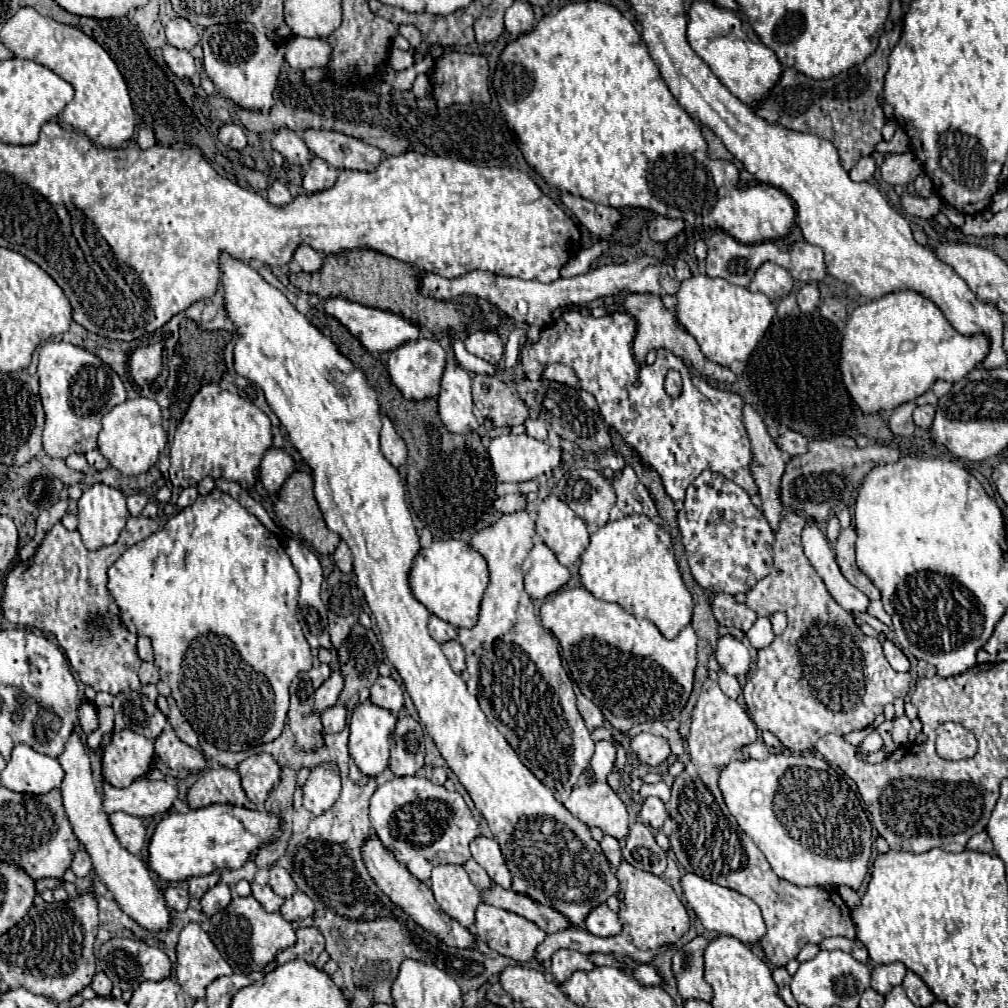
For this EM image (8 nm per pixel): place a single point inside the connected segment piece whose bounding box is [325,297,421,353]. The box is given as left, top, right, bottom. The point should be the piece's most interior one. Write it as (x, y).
(379, 331)

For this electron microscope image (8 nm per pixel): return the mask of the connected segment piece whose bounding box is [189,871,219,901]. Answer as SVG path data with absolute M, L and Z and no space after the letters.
M209 873L209 875L201 875L201 877L191 877L189 879L189 895L193 901L199 901L203 897L203 893L211 887L211 879L219 879L219 873Z

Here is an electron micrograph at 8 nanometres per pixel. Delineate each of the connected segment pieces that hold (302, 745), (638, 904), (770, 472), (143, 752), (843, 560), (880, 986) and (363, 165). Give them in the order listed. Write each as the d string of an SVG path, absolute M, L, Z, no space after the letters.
M329 665L313 667L305 673L299 673L291 683L291 709L289 709L289 727L295 735L295 743L303 751L315 751L325 747L323 725L319 713L313 709L313 693L319 685L331 675Z
M621 861L617 869L617 879L621 885L621 891L617 895L621 901L621 913L619 913L619 919L623 923L621 933L617 937L603 939L579 927L557 931L553 935L547 935L545 941L537 947L535 959L539 963L551 959L551 955L557 949L571 949L571 951L579 951L585 955L599 951L599 953L615 953L621 957L633 957L637 961L653 961L659 953L667 951L689 931L689 915L685 913L685 905L679 901L673 887L667 885L661 877L635 869L627 861Z
M745 405L745 409L743 409L743 423L745 423L745 429L747 429L749 439L751 439L751 453L753 453L751 475L755 477L755 485L757 485L759 497L763 501L761 507L763 507L763 513L765 513L771 529L777 529L779 521L781 521L781 511L783 511L783 507L779 503L779 481L781 481L781 475L783 475L783 469L785 469L783 451L775 445L775 441L767 433L767 427L765 427L763 419L759 417L759 413L753 411L749 405Z
M129 729L115 731L111 741L103 745L101 773L115 787L127 787L135 779L145 777L153 763L153 741Z
M849 525L847 529L841 531L837 543L835 543L835 555L837 555L837 563L841 573L845 575L845 579L855 585L859 591L863 591L869 599L879 599L881 593L879 589L859 571L857 563L855 563L855 527Z
M889 963L889 965L877 965L873 969L873 977L871 977L871 987L881 993L887 995L895 985L901 985L903 977L905 977L905 965L903 963Z
M307 129L301 137L315 157L325 159L329 165L335 165L335 169L375 171L383 157L377 147L365 145L363 141L347 137L343 133Z

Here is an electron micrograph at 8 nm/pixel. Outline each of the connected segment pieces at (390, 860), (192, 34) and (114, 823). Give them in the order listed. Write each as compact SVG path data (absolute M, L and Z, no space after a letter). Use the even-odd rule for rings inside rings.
M371 835L367 837L367 841L363 841L361 845L361 855L363 855L363 863L369 871L369 875L373 877L373 881L379 885L379 889L395 903L403 909L403 913L407 913L407 917L411 917L411 921L415 921L417 925L421 925L423 929L427 929L429 933L433 933L435 937L439 937L439 941L443 941L445 945L451 945L451 947L459 947L459 949L475 949L477 947L477 939L475 935L459 925L455 919L451 919L447 913L441 911L441 907L437 905L429 885L425 885L423 881L415 879L409 869L397 861L395 853L391 853L381 841L377 835Z
M177 17L173 19L167 27L165 27L165 33L167 33L167 43L177 47L177 49L193 49L199 41L199 35L195 31L195 27L185 19L185 17Z
M117 811L109 815L109 823L113 827L113 833L117 835L119 843L133 855L137 855L145 845L145 827L139 817Z

